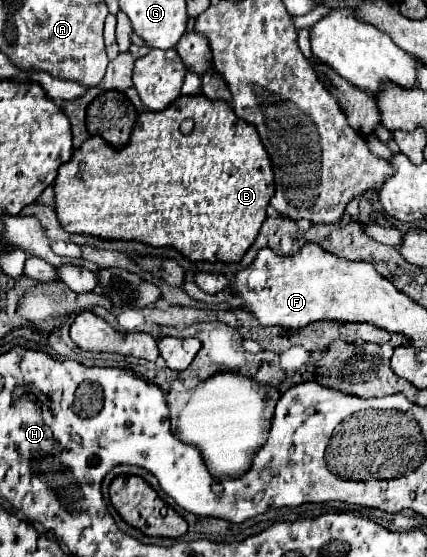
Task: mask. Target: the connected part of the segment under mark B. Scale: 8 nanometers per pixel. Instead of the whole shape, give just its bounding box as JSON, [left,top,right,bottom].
[55,95,275,263]

